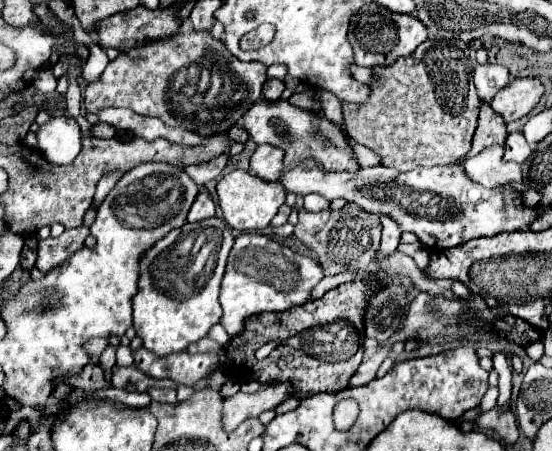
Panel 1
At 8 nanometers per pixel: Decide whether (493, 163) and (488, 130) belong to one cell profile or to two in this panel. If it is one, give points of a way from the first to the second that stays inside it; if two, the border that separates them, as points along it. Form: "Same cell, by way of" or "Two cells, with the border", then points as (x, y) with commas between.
Two cells, with the border (462, 164), (467, 159), (471, 159), (471, 157), (481, 153), (483, 149), (487, 149), (487, 147), (496, 144), (504, 146)

